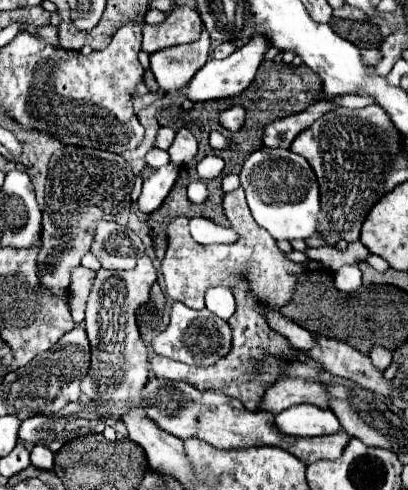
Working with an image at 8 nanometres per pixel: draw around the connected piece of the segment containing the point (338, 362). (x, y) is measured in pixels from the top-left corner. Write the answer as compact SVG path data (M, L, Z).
M316 337L316 339L318 343L306 351L308 359L316 361L318 365L322 365L322 369L326 369L336 377L350 379L360 387L380 393L384 397L390 395L392 383L384 381L382 377L384 371L376 369L368 355L336 339L328 339L328 337Z

